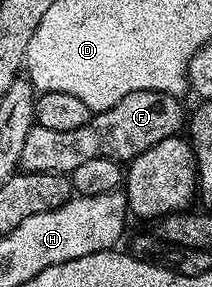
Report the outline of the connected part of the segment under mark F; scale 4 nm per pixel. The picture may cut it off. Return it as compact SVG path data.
M138 90L134 94L126 94L122 102L115 104L110 110L95 113L91 120L78 130L48 130L36 124L30 134L26 134L26 142L22 146L19 167L25 172L59 172L71 174L82 162L90 162L90 158L110 158L121 162L130 162L142 150L150 150L162 138L177 135L185 127L186 112L181 97L162 94L154 90Z

